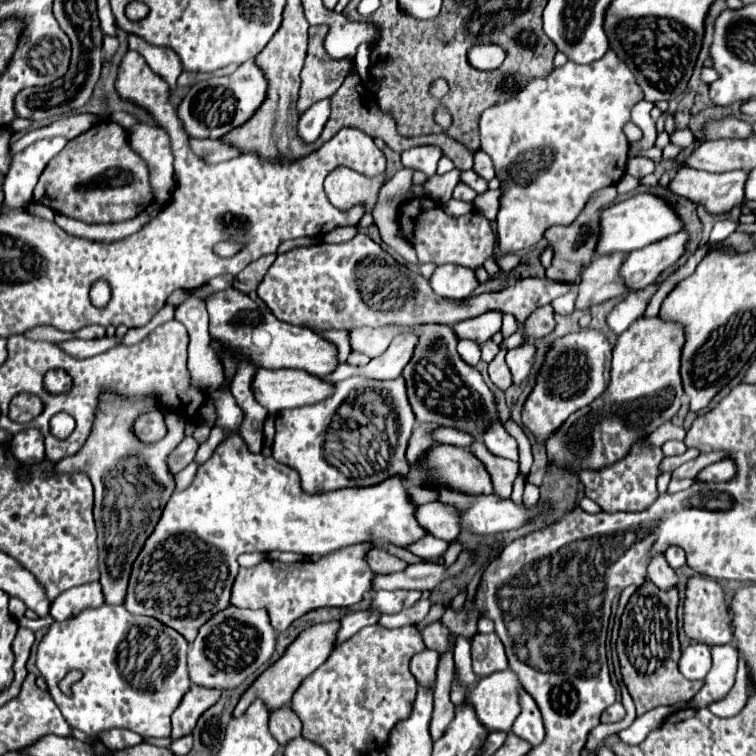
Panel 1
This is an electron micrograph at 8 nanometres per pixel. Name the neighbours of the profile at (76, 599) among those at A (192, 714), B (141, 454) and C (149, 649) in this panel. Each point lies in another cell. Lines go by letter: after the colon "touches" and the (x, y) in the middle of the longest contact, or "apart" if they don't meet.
A: apart
B: touches (102, 591)
C: touches (79, 612)

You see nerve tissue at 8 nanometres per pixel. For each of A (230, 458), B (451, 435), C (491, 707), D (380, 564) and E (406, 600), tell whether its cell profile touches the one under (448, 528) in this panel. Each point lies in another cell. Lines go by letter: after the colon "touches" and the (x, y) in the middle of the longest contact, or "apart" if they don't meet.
A: touches (417, 521)
B: apart
C: apart
D: apart
E: apart

